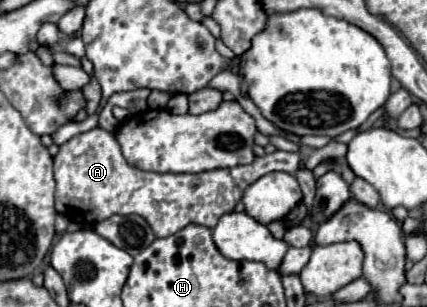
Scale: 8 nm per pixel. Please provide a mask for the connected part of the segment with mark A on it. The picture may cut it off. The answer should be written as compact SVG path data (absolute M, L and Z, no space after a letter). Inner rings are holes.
M95 127L63 143L59 147L59 153L55 155L55 181L57 181L55 209L67 219L77 221L81 225L95 225L111 215L135 213L141 215L151 225L157 237L169 237L187 227L189 223L213 229L223 213L235 209L237 201L241 199L241 195L249 185L253 185L261 175L273 171L287 171L293 177L297 177L303 191L303 203L307 211L313 213L315 177L313 171L301 167L299 153L275 151L271 155L257 157L249 165L237 165L233 169L213 169L195 175L151 173L129 165L121 155L121 147L115 135L101 127ZM221 189L223 189L223 203L217 203Z

